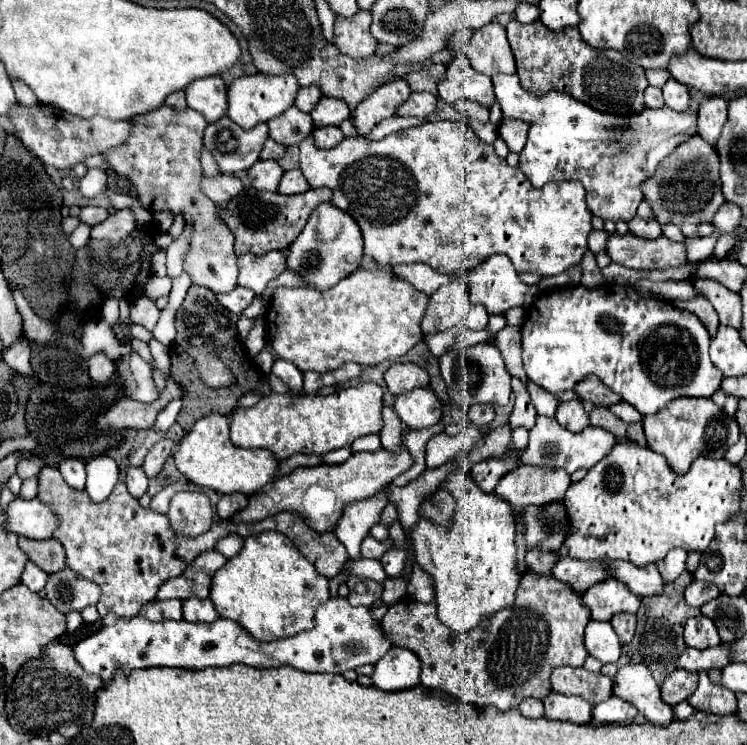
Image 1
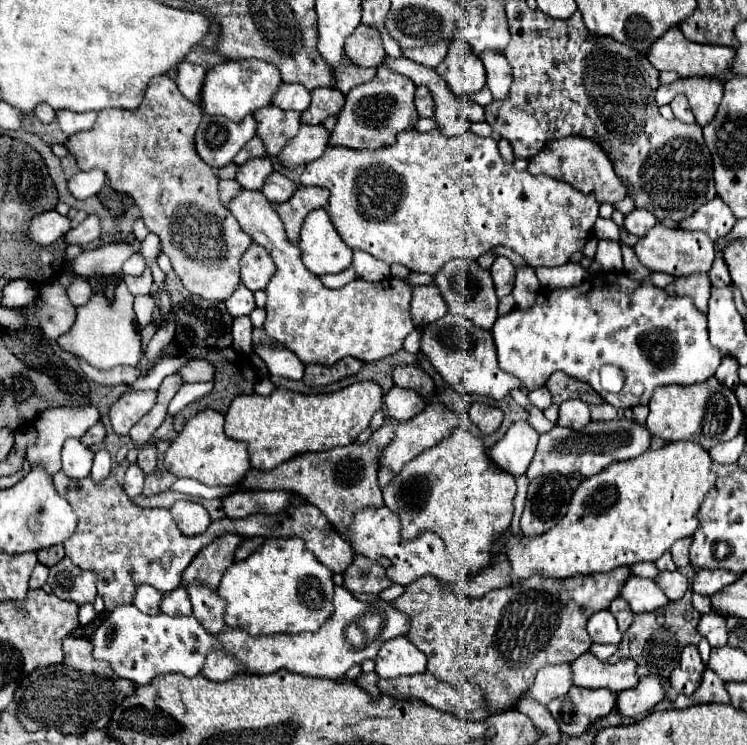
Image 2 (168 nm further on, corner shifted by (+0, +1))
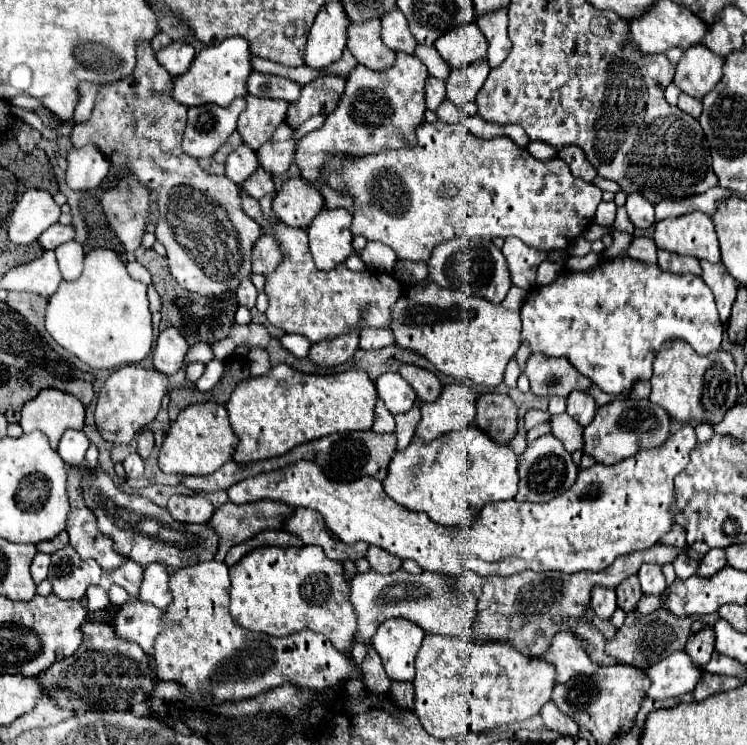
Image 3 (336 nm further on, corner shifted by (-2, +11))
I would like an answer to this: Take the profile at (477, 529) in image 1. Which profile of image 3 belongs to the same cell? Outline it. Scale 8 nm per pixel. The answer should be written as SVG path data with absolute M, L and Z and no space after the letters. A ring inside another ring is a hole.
M475 425L445 433L429 443L415 437L405 451L397 451L383 485L389 497L411 511L423 511L441 525L467 525L491 501L517 495L517 455L509 445L489 441Z

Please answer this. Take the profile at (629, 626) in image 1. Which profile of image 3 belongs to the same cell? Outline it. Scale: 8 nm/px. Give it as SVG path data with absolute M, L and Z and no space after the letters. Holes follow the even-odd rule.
M631 575L631 577L627 577L625 581L621 581L615 591L617 591L617 605L619 605L625 613L633 611L633 605L635 605L635 603L639 601L639 597L643 595L643 593L641 593L641 587L639 587L637 575Z

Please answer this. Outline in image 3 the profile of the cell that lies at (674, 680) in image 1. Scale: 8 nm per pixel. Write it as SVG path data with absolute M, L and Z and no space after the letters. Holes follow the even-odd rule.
M705 625L697 635L691 635L685 647L685 653L691 657L695 665L705 665L709 661L709 655L715 649L715 635L713 635L713 625Z

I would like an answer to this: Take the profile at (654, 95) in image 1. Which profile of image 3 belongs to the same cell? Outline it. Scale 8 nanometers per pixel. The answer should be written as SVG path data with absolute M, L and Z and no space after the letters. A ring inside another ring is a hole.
M705 45L691 47L683 53L677 63L677 73L673 83L687 95L695 99L703 99L713 85L719 83L723 69L723 57L717 57L713 51L705 49Z

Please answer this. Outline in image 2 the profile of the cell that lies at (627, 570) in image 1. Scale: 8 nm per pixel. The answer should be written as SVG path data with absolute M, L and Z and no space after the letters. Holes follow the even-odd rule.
M659 571L659 575L655 577L655 583L657 583L657 587L667 595L669 601L681 599L683 593L687 591L687 577L681 575L679 571L673 571L673 573Z

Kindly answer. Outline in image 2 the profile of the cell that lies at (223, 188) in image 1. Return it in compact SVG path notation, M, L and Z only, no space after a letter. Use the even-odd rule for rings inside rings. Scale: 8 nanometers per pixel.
M241 189L227 203L227 209L241 229L249 233L257 245L271 253L277 265L275 275L265 287L267 319L263 327L275 343L291 349L303 365L317 363L329 367L343 357L355 357L363 363L371 363L381 361L403 347L405 337L415 329L409 313L411 287L403 279L389 277L381 283L353 279L341 289L327 289L305 269L299 247L287 241L279 215L261 191Z

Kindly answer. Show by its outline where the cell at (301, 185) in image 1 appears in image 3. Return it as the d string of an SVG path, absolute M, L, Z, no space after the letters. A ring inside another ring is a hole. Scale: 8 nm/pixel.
M261 167L241 183L241 191L253 199L259 199L267 193L275 193L275 185L273 185L273 177L269 177L269 173L265 173Z

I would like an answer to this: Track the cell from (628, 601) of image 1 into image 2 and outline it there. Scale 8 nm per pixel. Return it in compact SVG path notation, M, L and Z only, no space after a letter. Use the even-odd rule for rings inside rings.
M629 577L619 591L619 597L625 599L631 605L633 613L645 613L645 611L655 611L663 605L667 605L667 597L655 587L653 579L643 579L643 577Z

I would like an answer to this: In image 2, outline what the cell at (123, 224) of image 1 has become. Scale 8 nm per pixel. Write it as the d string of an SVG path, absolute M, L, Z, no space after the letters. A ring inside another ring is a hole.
M89 215L81 225L73 227L65 235L65 241L75 243L75 245L89 245L97 241L99 237L101 237L101 219L97 215Z

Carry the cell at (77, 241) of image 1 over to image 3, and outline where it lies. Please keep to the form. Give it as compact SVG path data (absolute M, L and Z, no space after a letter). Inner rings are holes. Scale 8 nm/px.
M67 241L67 243L59 245L55 249L55 253L57 253L57 263L59 263L63 279L75 279L75 277L81 275L83 257L85 257L81 243Z

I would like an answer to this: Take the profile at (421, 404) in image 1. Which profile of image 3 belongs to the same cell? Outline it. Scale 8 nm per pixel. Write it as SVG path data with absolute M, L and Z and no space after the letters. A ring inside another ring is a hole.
M391 371L383 373L375 381L375 389L379 399L385 403L385 407L393 415L409 411L417 399L417 395L413 393L413 387L403 377L399 377L399 373L391 373Z

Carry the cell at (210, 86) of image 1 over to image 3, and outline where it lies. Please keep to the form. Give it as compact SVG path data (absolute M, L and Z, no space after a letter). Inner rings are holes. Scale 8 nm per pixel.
M169 43L167 47L161 47L155 53L155 59L159 65L163 65L169 75L181 75L193 61L195 57L195 49L187 43Z

